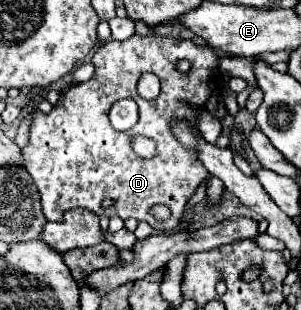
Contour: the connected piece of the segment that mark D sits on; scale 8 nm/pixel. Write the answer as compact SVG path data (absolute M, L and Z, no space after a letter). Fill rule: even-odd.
M132 35L126 41L108 41L94 53L92 61L96 65L94 77L88 83L66 89L48 115L38 111L30 127L30 141L22 147L26 169L42 197L42 213L48 221L60 221L66 211L80 207L98 217L134 217L146 221L156 231L172 231L180 225L184 205L208 173L198 159L198 151L186 149L174 137L172 121L196 121L200 135L198 109L204 109L214 91L220 89L220 59L210 49L196 47L190 39ZM180 59L192 65L188 73L176 71ZM142 73L160 77L162 89L152 101L142 99L136 91ZM124 97L134 99L140 107L140 121L126 133L116 131L108 121L110 107ZM136 135L144 135L156 143L156 155L152 159L142 159L134 153L132 139ZM104 199L114 199L116 203L104 209ZM154 203L166 203L172 209L172 217L156 221L150 215Z

